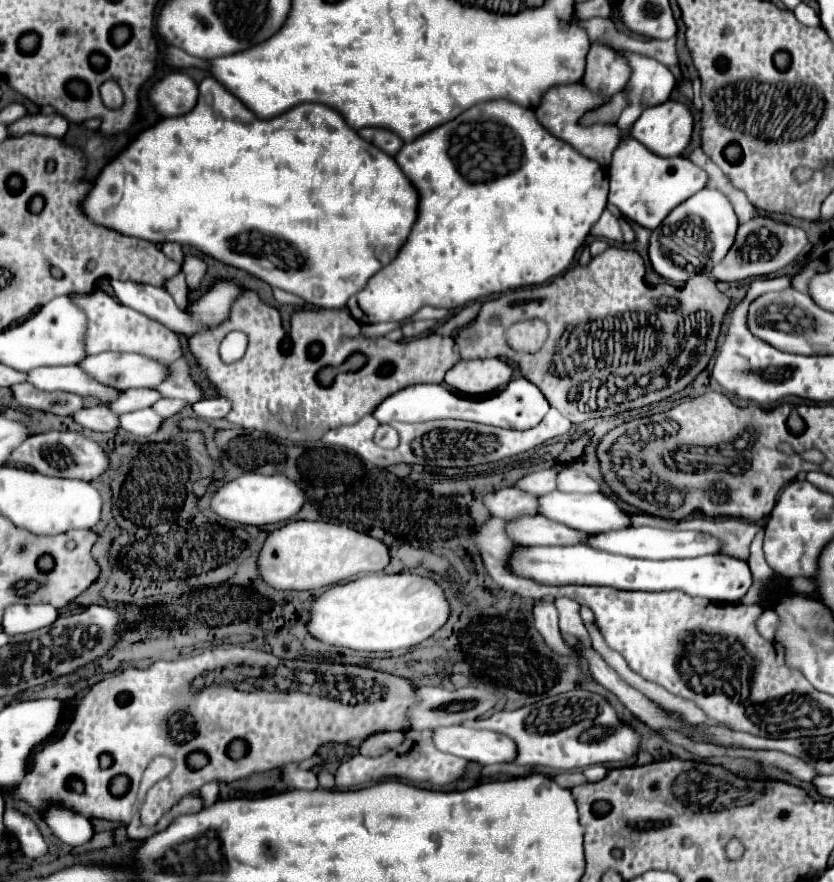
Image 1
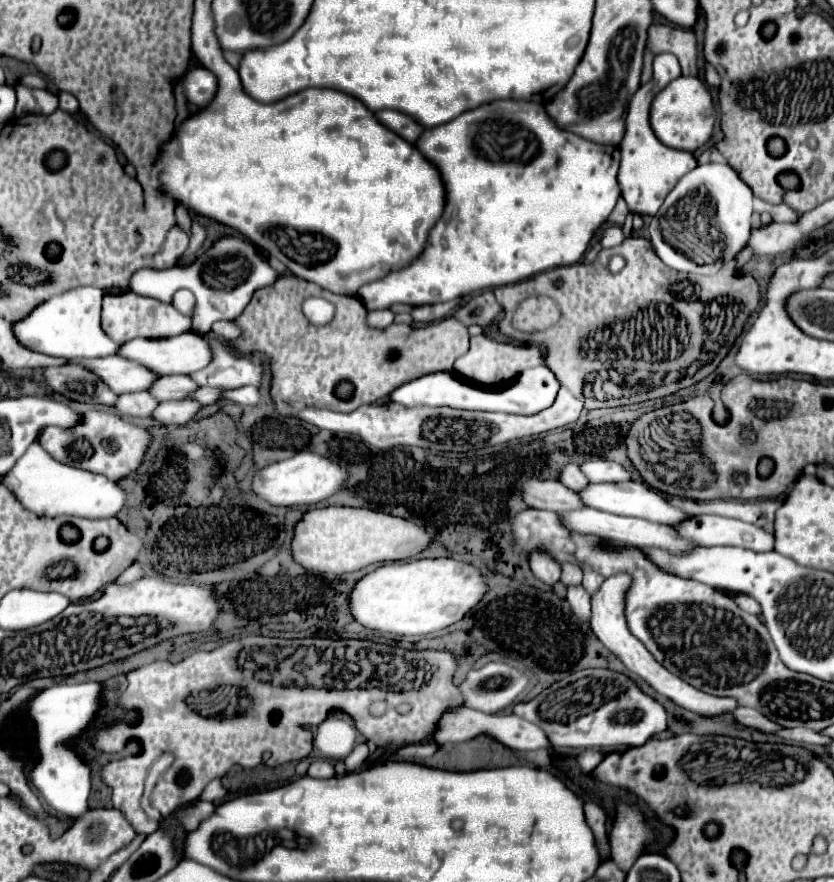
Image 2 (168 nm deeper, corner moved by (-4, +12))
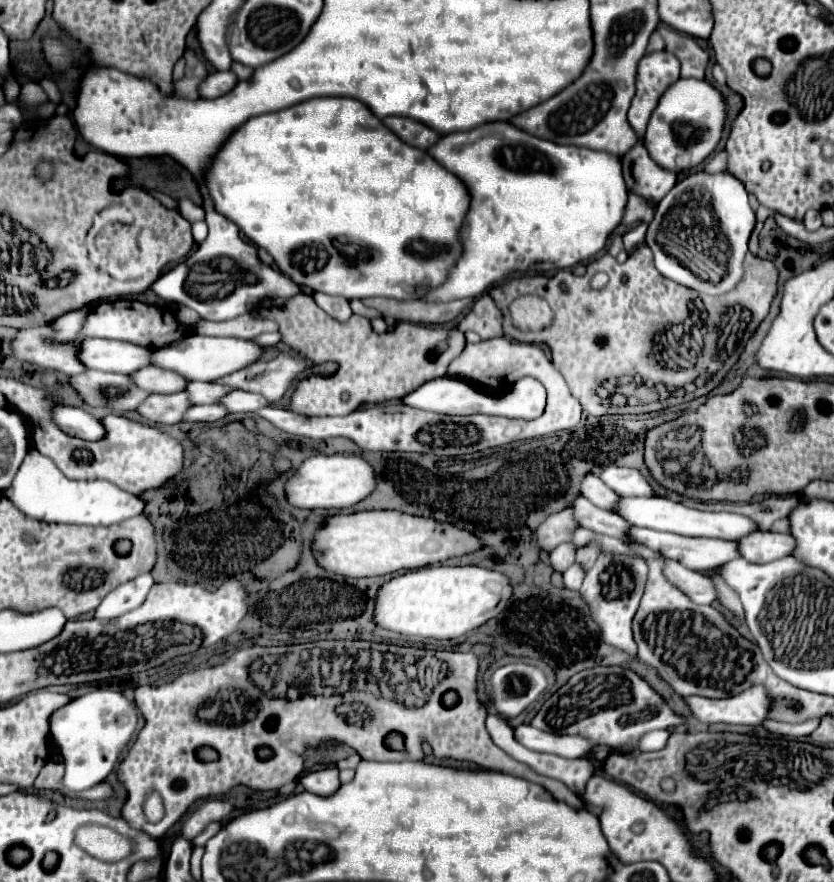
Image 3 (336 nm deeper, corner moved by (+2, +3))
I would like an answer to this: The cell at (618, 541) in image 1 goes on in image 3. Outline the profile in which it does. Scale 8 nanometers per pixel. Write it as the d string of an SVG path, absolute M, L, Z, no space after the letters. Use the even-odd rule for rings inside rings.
M754 531L736 541L740 557L750 563L770 563L780 557L786 557L794 549L794 539L788 533L770 533Z

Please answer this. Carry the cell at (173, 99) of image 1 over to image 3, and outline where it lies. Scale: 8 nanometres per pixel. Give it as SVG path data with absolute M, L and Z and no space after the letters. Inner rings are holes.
M218 71L210 73L198 87L198 93L202 99L216 99L226 95L236 85L236 75L232 71Z

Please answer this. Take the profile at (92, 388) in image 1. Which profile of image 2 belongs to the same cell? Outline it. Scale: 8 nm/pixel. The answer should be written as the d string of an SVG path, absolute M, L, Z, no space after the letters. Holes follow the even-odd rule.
M108 356L104 360L70 360L70 364L84 364L96 376L100 376L116 394L148 390L160 378L150 368L122 356Z

